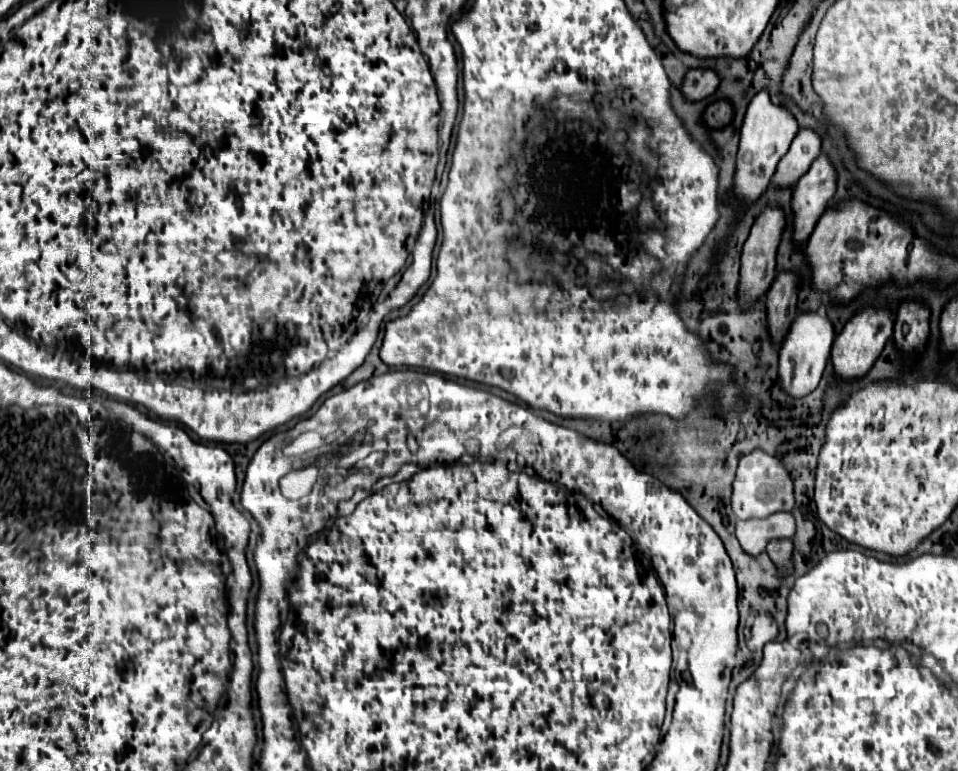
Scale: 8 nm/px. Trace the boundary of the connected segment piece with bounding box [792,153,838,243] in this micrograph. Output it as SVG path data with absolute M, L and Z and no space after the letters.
M818 155L806 175L802 175L796 183L792 209L794 209L794 241L804 243L816 219L824 213L828 201L836 193L836 167L832 165L828 155Z

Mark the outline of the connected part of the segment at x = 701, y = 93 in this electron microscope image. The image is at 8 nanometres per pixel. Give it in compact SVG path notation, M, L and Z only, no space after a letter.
M690 69L684 77L682 93L690 101L700 101L704 97L714 95L718 85L720 85L720 79L712 69Z

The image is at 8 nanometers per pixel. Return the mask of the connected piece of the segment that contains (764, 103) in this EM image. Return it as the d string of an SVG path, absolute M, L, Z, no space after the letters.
M762 89L760 93L754 95L754 99L750 101L748 111L746 111L744 125L740 129L740 151L738 151L736 177L734 177L736 199L750 203L764 193L772 175L776 173L778 161L786 155L796 133L798 133L798 121L786 105L774 103L768 89Z

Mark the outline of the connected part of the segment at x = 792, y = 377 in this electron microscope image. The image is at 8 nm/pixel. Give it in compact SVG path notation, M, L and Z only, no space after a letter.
M802 311L792 321L788 337L780 345L780 379L782 389L792 397L804 397L812 393L822 377L830 349L834 343L834 325L828 317L822 317L818 311Z

